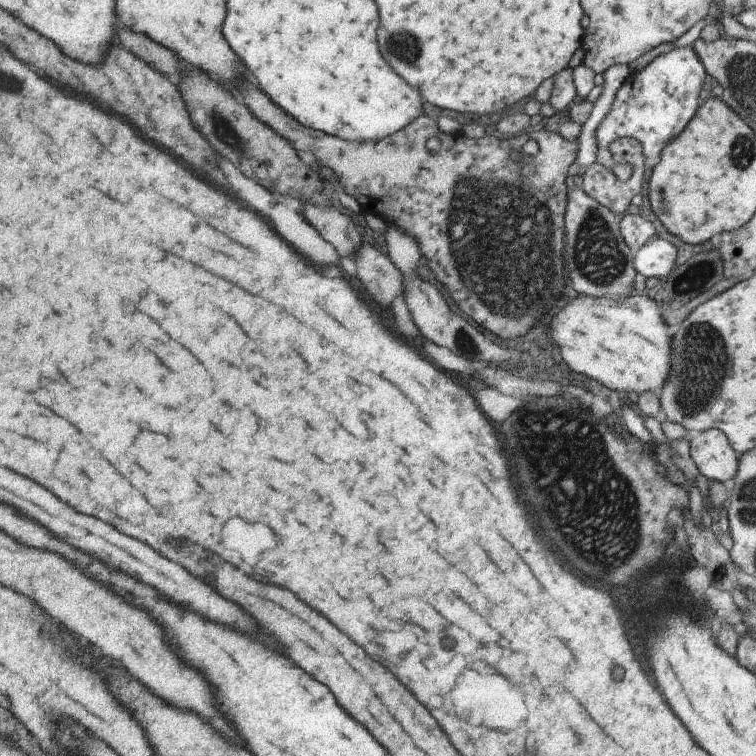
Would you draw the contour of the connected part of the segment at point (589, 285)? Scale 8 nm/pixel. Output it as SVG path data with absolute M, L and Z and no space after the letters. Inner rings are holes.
M575 186L570 196L569 209L566 211L566 241L565 263L568 284L578 294L590 294L596 297L596 286L608 286L606 294L612 298L625 297L635 294L634 277L635 255L624 242L619 231L619 219L607 206L596 202L580 187Z

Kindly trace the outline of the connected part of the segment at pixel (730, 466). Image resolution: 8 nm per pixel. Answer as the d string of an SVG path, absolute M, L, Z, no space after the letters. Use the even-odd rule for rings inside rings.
M708 429L697 433L691 440L691 457L694 464L710 481L730 485L739 467L737 452L731 447L726 433Z

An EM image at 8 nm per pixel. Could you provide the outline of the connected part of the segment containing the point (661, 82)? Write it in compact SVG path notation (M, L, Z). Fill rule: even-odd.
M693 46L674 47L653 64L631 75L617 91L608 114L597 124L594 138L597 162L604 169L610 146L622 137L632 137L642 143L643 157L658 162L662 149L674 140L696 114L706 69Z

